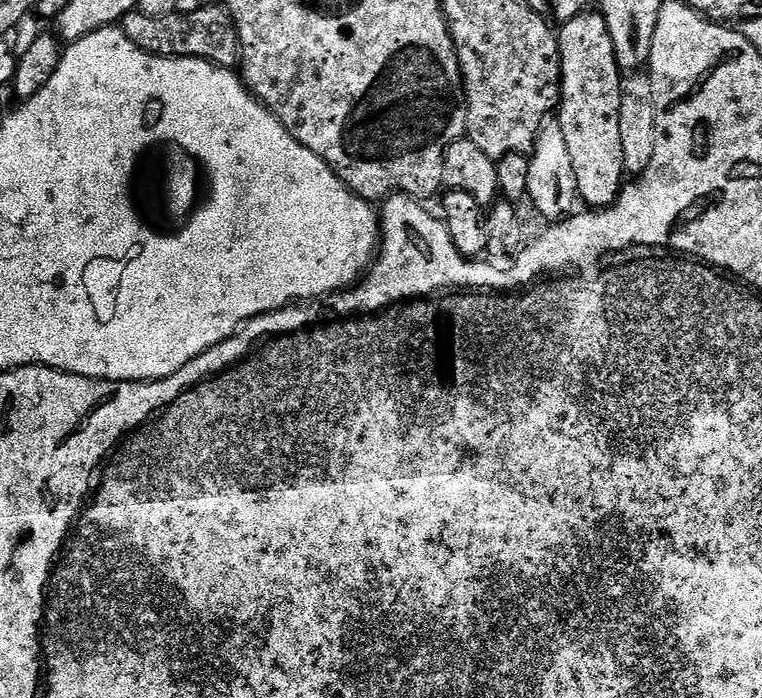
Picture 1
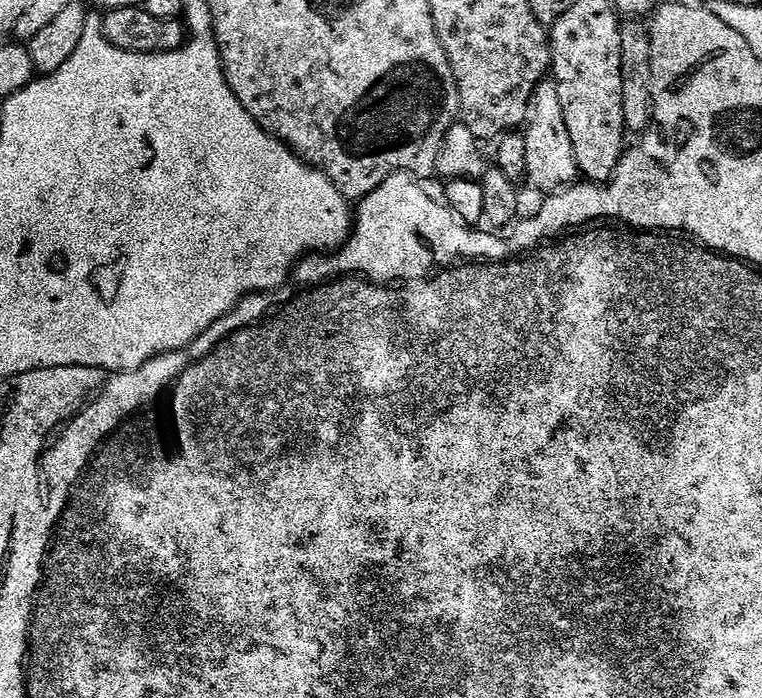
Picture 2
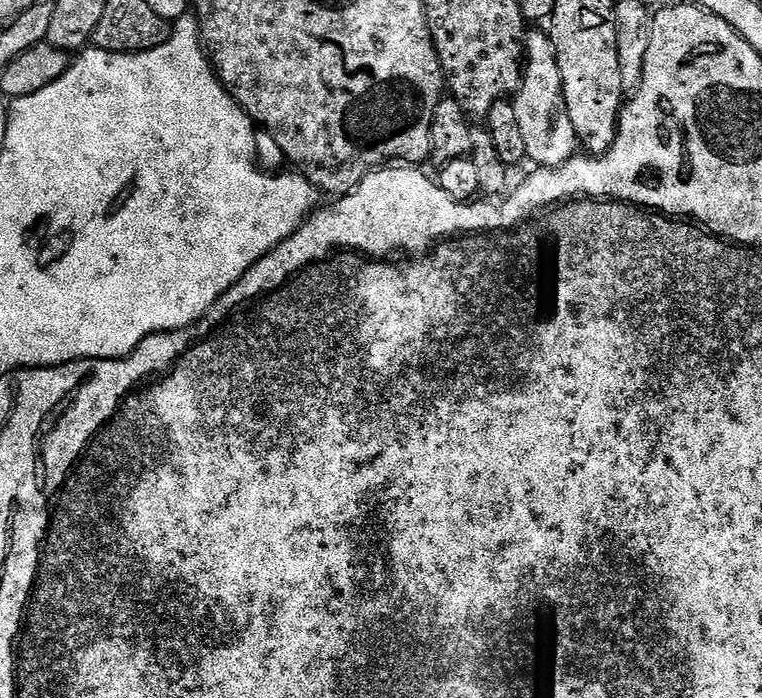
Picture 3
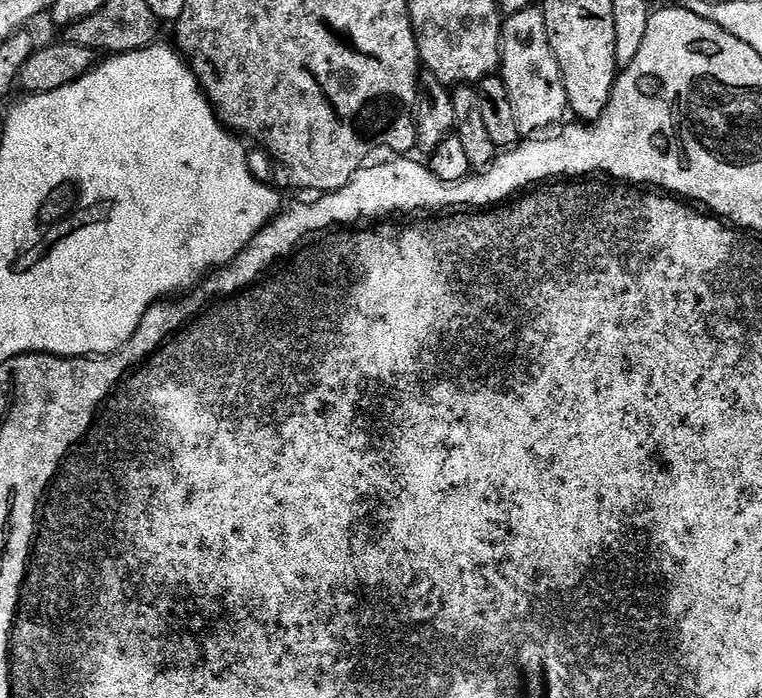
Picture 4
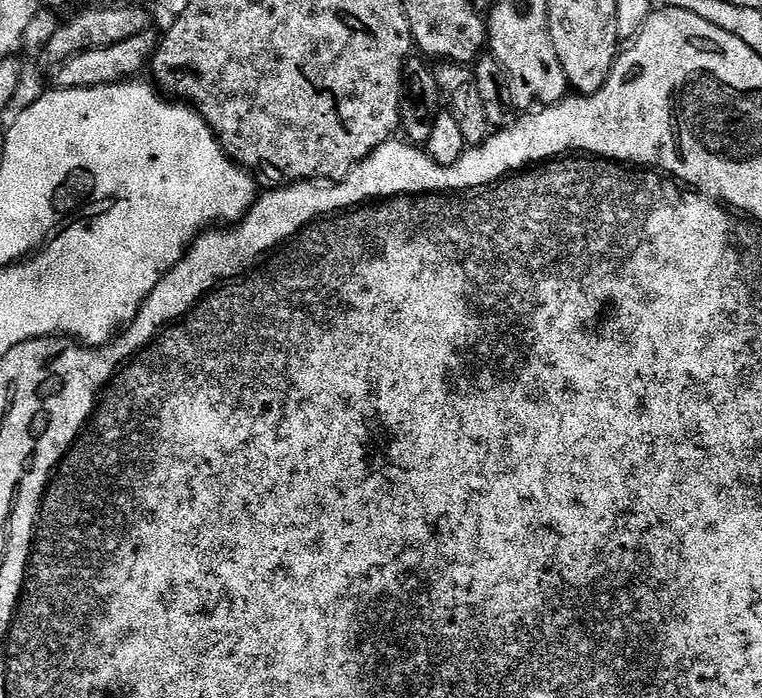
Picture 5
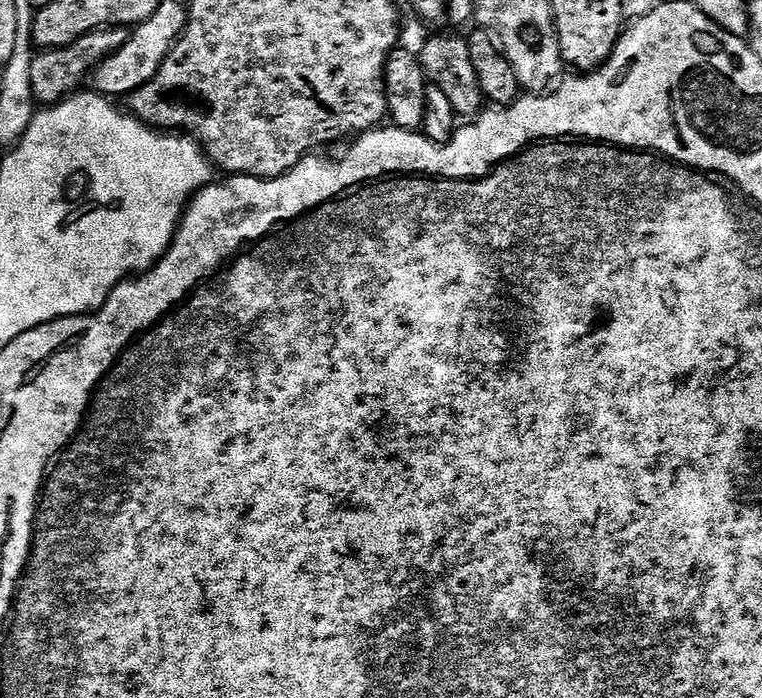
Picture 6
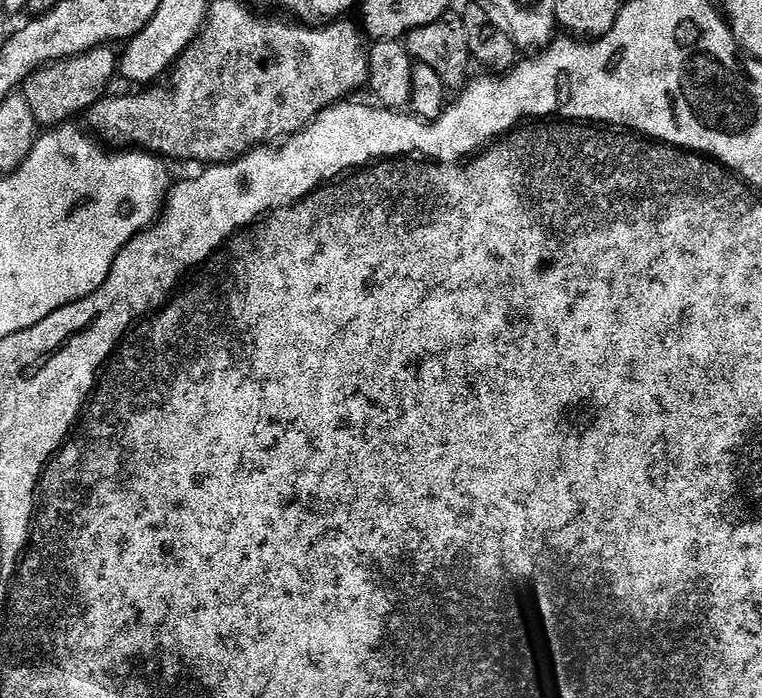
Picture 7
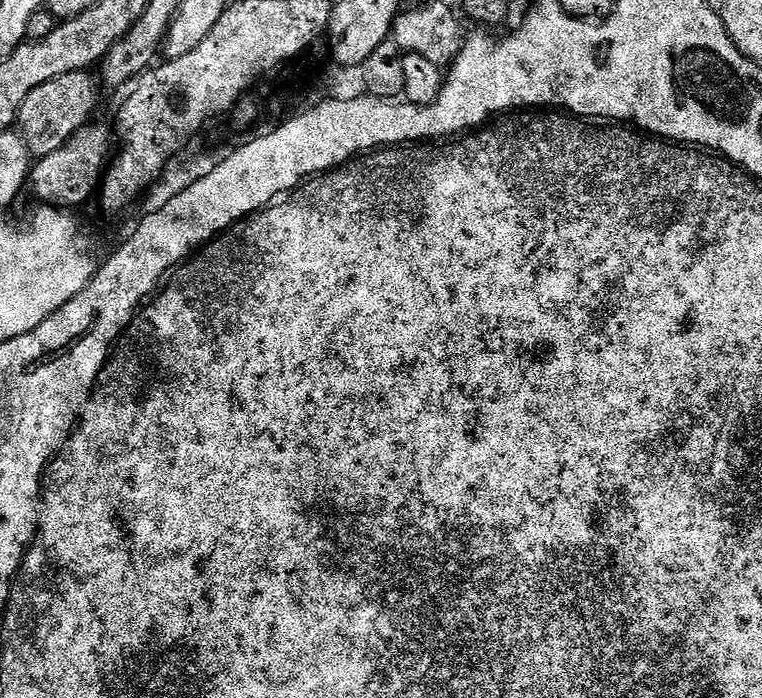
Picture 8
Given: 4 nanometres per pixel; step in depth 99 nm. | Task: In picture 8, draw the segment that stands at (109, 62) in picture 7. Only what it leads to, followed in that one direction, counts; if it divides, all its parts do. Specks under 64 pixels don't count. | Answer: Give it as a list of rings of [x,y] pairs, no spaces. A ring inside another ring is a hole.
[[[88,70],[62,74],[50,82],[42,82],[42,86],[38,86],[38,90],[26,94],[20,107],[18,131],[24,137],[26,146],[31,150],[33,157],[39,158],[46,154],[54,154],[54,150],[61,148],[79,128],[93,119],[92,111],[96,108],[96,84],[92,81],[92,74]]]

